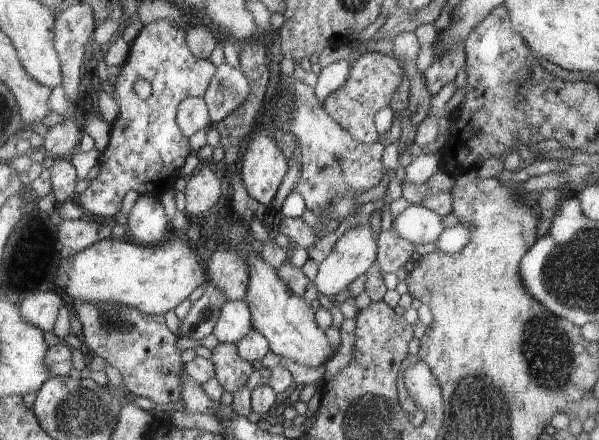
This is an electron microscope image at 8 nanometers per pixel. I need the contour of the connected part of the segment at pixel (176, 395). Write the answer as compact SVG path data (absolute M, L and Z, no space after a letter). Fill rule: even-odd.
M71 300L71 304L82 325L86 351L90 351L92 356L101 356L119 370L127 394L149 398L155 404L179 401L183 388L183 362L181 352L175 346L177 338L165 326L163 315L147 315L137 308L123 304L91 304L85 300Z

